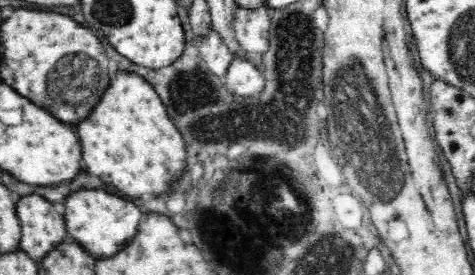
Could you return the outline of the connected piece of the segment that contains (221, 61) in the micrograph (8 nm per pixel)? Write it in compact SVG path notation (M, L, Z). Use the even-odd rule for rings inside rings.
M210 30L207 36L200 40L200 54L210 72L214 76L224 79L234 58L227 49L227 45L213 30Z

